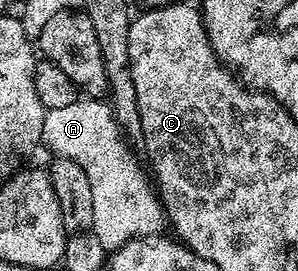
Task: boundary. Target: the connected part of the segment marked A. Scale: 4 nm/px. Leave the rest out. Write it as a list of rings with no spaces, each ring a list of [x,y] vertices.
[[[80,99],[69,107],[57,107],[43,114],[42,144],[56,149],[60,157],[75,160],[89,179],[93,195],[90,232],[101,239],[104,250],[114,251],[138,237],[154,237],[165,225],[162,204],[137,158],[131,154],[128,138],[103,99]]]

